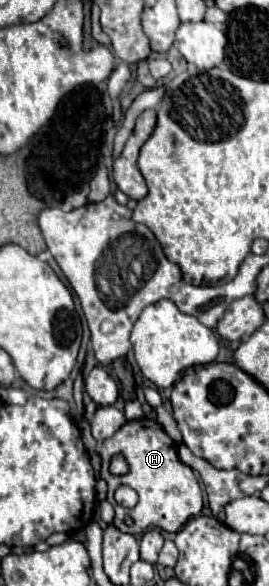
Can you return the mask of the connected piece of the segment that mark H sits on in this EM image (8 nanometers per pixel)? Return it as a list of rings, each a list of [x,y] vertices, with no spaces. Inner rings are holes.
[[[140,418],[126,422],[110,440],[104,440],[100,448],[102,456],[102,478],[108,482],[108,502],[116,510],[114,526],[122,532],[130,532],[134,536],[144,534],[150,528],[158,528],[164,532],[178,532],[192,516],[198,516],[202,510],[202,490],[198,480],[188,468],[180,462],[176,444],[170,440],[170,436],[162,430],[162,426],[156,420]],[[114,456],[124,456],[130,470],[128,474],[116,476],[110,472],[110,462]],[[120,484],[128,484],[138,492],[138,504],[134,508],[122,508],[114,500],[114,490]],[[124,518],[132,518],[134,524],[126,526]]]

